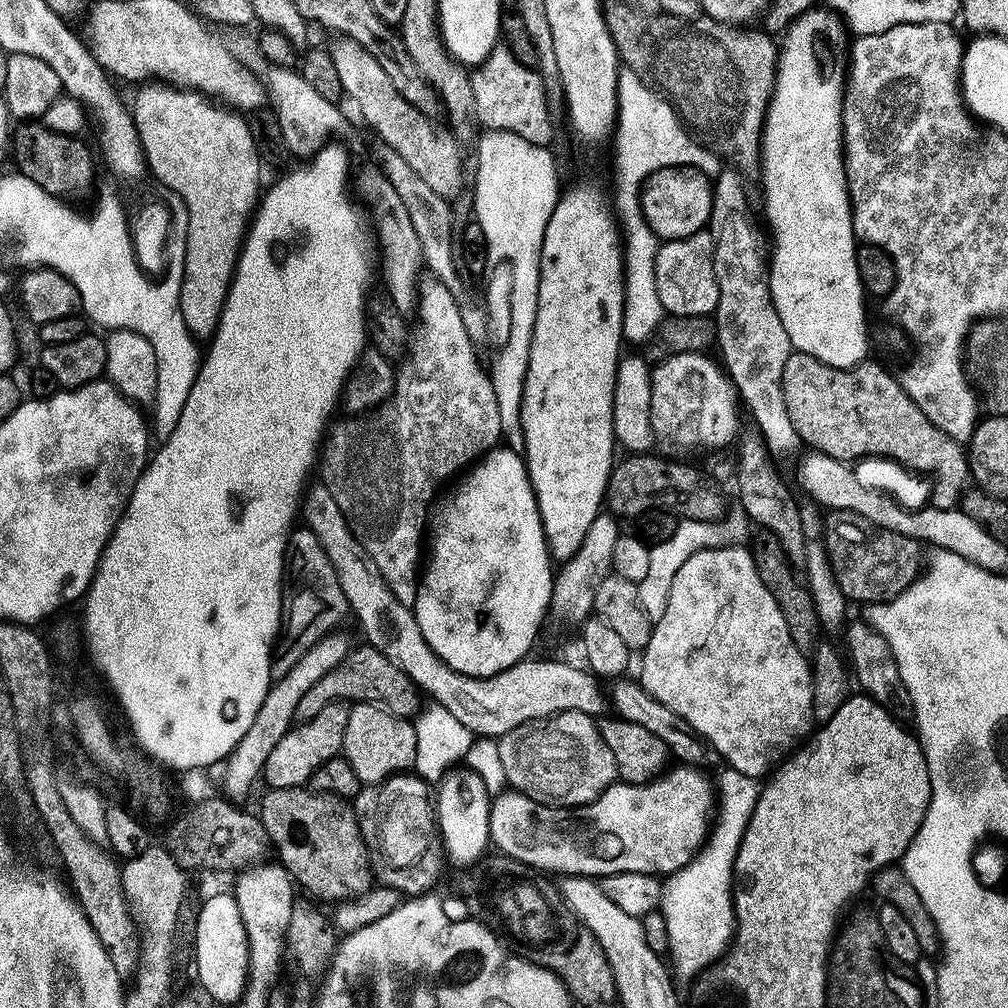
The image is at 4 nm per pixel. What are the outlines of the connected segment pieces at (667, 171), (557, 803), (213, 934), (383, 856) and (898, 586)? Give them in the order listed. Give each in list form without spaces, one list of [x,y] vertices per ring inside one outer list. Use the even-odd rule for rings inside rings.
[[[673,166],[653,172],[640,194],[640,205],[652,233],[665,241],[681,240],[701,231],[712,218],[713,187],[710,177],[696,168]]]
[[[560,712],[547,720],[534,720],[519,725],[499,737],[498,758],[502,758],[505,781],[515,791],[534,798],[534,802],[557,808],[588,804],[618,780],[614,754],[610,754],[610,746],[606,746],[602,738],[599,723],[581,712]]]
[[[220,892],[200,908],[196,916],[196,976],[220,1004],[235,1005],[248,983],[248,935],[235,895]]]
[[[417,774],[387,776],[381,784],[365,784],[351,801],[356,821],[371,859],[383,861],[383,865],[410,866],[418,862],[422,854],[438,836],[434,796],[429,783]]]
[[[829,511],[822,520],[822,539],[842,594],[849,601],[871,606],[893,600],[920,575],[926,552],[919,540],[886,530],[853,512]]]

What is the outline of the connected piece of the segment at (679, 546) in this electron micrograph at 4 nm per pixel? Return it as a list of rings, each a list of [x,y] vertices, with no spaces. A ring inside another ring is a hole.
[[[729,511],[723,520],[681,519],[677,523],[674,534],[670,534],[670,538],[651,545],[650,571],[646,573],[646,578],[640,580],[638,587],[642,598],[642,610],[646,610],[646,614],[653,622],[662,618],[664,601],[670,594],[672,576],[678,574],[678,570],[682,570],[682,562],[686,562],[686,558],[690,558],[695,552],[703,548],[731,548],[743,545],[749,539],[750,521],[743,511],[735,511]],[[744,539],[746,540],[744,541]]]

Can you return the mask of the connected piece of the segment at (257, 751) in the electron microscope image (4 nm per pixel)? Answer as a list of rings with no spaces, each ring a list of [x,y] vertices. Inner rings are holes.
[[[340,635],[322,637],[313,648],[306,650],[306,654],[302,654],[302,658],[293,666],[290,674],[286,674],[286,678],[275,681],[268,689],[266,698],[262,702],[262,710],[258,710],[258,718],[254,718],[254,726],[250,726],[246,734],[242,734],[242,742],[238,742],[238,746],[228,756],[224,766],[226,767],[224,788],[229,793],[224,792],[229,797],[244,796],[251,790],[252,783],[259,779],[263,771],[266,758],[290,729],[298,702],[302,702],[302,694],[306,694],[306,690],[310,690],[310,686],[314,686],[314,682],[318,682],[322,674],[330,674],[330,670],[334,670],[334,666],[338,666],[338,662],[342,662],[342,658],[348,655],[350,643],[348,644],[346,637]]]

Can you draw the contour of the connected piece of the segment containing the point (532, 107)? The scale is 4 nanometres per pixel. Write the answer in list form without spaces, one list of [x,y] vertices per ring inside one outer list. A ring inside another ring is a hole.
[[[493,48],[482,67],[475,69],[471,75],[479,123],[489,131],[510,132],[534,142],[535,145],[549,145],[552,122],[544,81],[537,69],[530,66],[528,68],[512,53],[505,52],[502,48]]]

